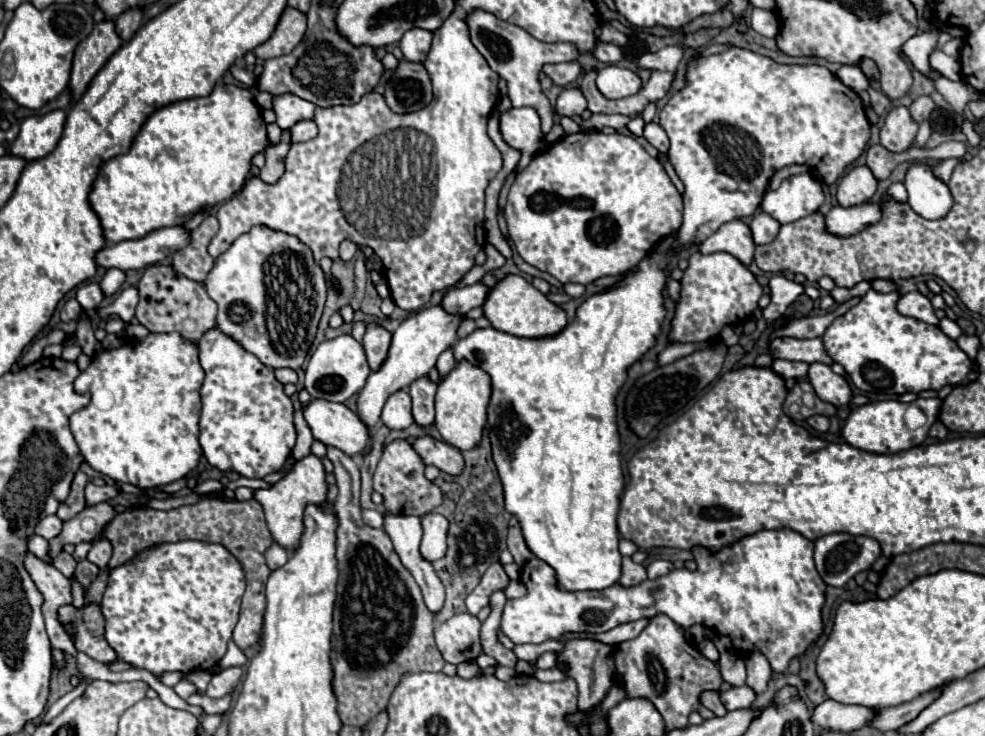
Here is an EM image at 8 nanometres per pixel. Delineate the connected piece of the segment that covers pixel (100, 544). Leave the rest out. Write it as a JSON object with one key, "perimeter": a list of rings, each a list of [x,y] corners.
{"perimeter":[[[106,538],[98,540],[96,544],[92,544],[92,548],[88,552],[88,560],[92,564],[96,564],[98,568],[106,568],[110,556],[112,556],[112,546],[110,546],[110,542]]]}

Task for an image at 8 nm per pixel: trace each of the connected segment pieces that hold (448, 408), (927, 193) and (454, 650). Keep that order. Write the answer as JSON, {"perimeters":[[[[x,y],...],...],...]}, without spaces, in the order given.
{"perimeters":[[[[460,362],[452,368],[452,372],[438,384],[436,392],[436,422],[434,426],[442,434],[442,438],[458,450],[470,450],[478,440],[482,440],[486,428],[486,412],[490,404],[490,376],[482,372],[478,366],[470,362]]],[[[912,164],[906,172],[904,186],[908,190],[908,204],[926,220],[938,220],[952,208],[948,186],[932,176],[932,166],[928,164]]],[[[458,614],[434,628],[434,638],[440,654],[450,664],[472,662],[482,652],[480,620],[472,614]]]]}

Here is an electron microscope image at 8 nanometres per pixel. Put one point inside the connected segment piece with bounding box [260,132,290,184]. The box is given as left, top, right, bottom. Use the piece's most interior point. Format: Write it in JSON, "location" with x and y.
{"location":[272,172]}

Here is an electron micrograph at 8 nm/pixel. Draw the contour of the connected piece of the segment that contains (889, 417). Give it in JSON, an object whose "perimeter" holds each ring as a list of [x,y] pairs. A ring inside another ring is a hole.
{"perimeter":[[[918,398],[914,404],[918,404],[918,408],[922,408],[922,412],[928,418],[928,424],[918,430],[910,430],[904,422],[904,412],[906,412],[908,404],[898,402],[898,400],[884,400],[884,402],[872,402],[872,404],[864,404],[864,406],[854,408],[842,428],[842,436],[850,446],[864,450],[864,452],[874,452],[874,454],[894,454],[894,452],[914,448],[926,440],[930,426],[936,422],[940,398],[928,398],[928,400]]]}

